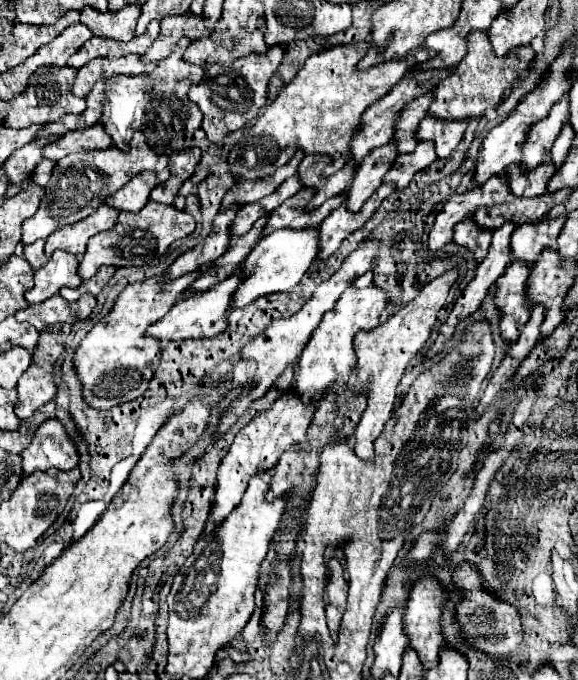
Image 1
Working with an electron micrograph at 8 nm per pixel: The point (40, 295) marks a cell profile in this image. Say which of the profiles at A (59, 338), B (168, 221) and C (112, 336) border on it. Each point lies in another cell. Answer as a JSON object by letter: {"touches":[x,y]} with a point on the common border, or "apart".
{"A":"apart","B":{"touches":[77,269]},"C":"apart"}

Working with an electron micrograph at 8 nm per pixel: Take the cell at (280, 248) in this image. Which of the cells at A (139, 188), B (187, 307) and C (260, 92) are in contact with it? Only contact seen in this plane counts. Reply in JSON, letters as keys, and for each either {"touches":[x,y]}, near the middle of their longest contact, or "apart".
{"A":"apart","B":{"touches":[237,288]},"C":"apart"}

